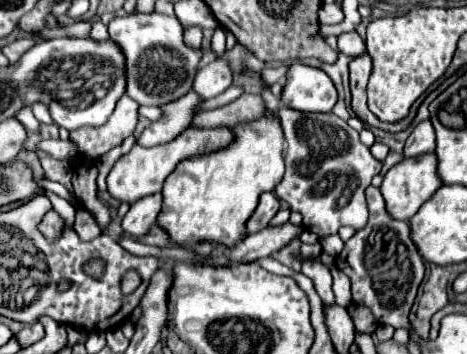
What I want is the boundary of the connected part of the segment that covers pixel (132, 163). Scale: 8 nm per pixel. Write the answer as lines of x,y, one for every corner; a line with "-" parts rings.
190,126
186,128
180,136
176,136
174,140
166,142
166,144
158,144
158,146
152,146
152,148
146,148
146,146
140,146
140,144
134,144
134,148
124,154
116,164
114,168
110,170
106,182
108,182
108,192
110,196
118,198
118,200
124,200
128,204
144,198
144,196
150,196
150,194
156,194
156,192
162,192
162,184
164,180
168,178
168,174
174,172
174,168
186,160
186,158
194,158
196,154
208,154
208,152
214,152
218,144
232,144
234,142
234,132
230,126
216,126
216,128
198,128
198,126

